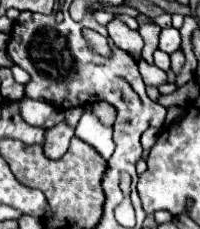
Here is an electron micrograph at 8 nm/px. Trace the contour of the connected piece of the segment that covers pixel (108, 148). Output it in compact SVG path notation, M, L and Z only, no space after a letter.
M84 104L82 106L82 117L75 127L75 136L84 140L86 144L94 146L106 160L114 152L114 142L112 142L112 128L104 128L99 119L94 116L92 106Z

